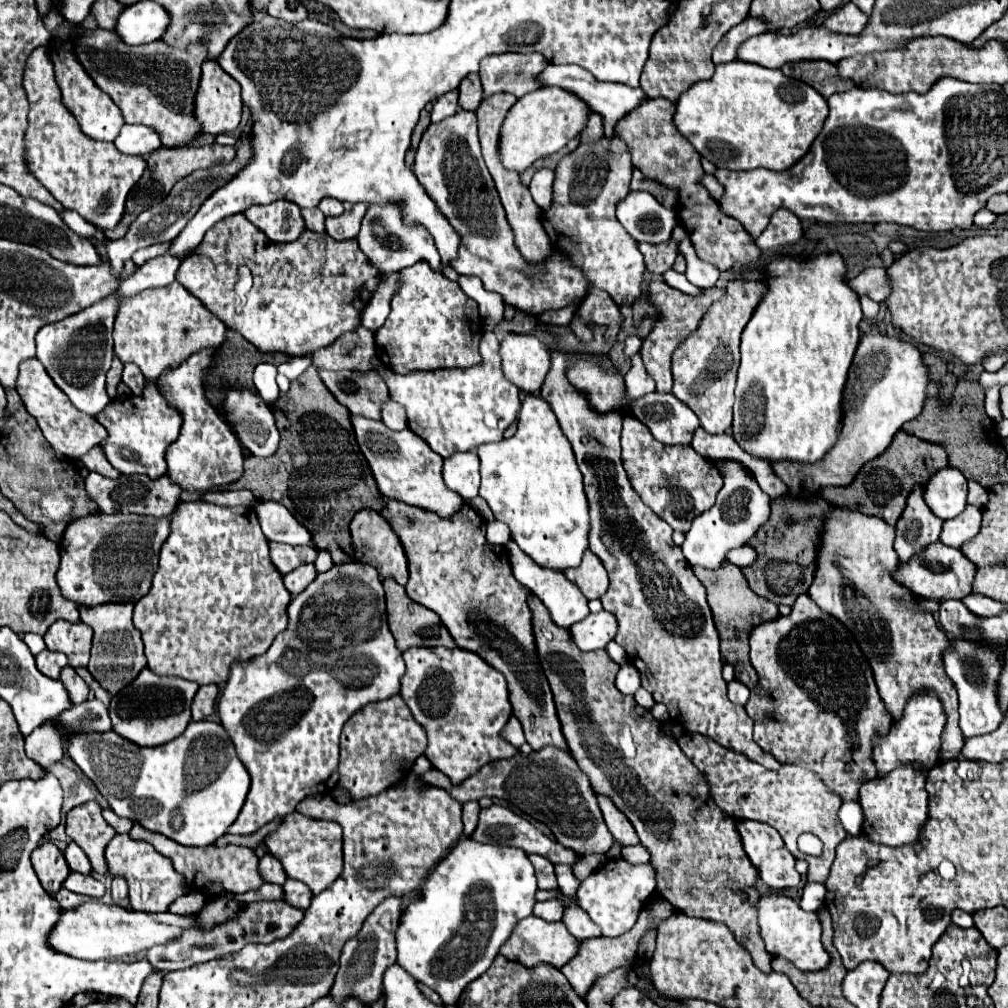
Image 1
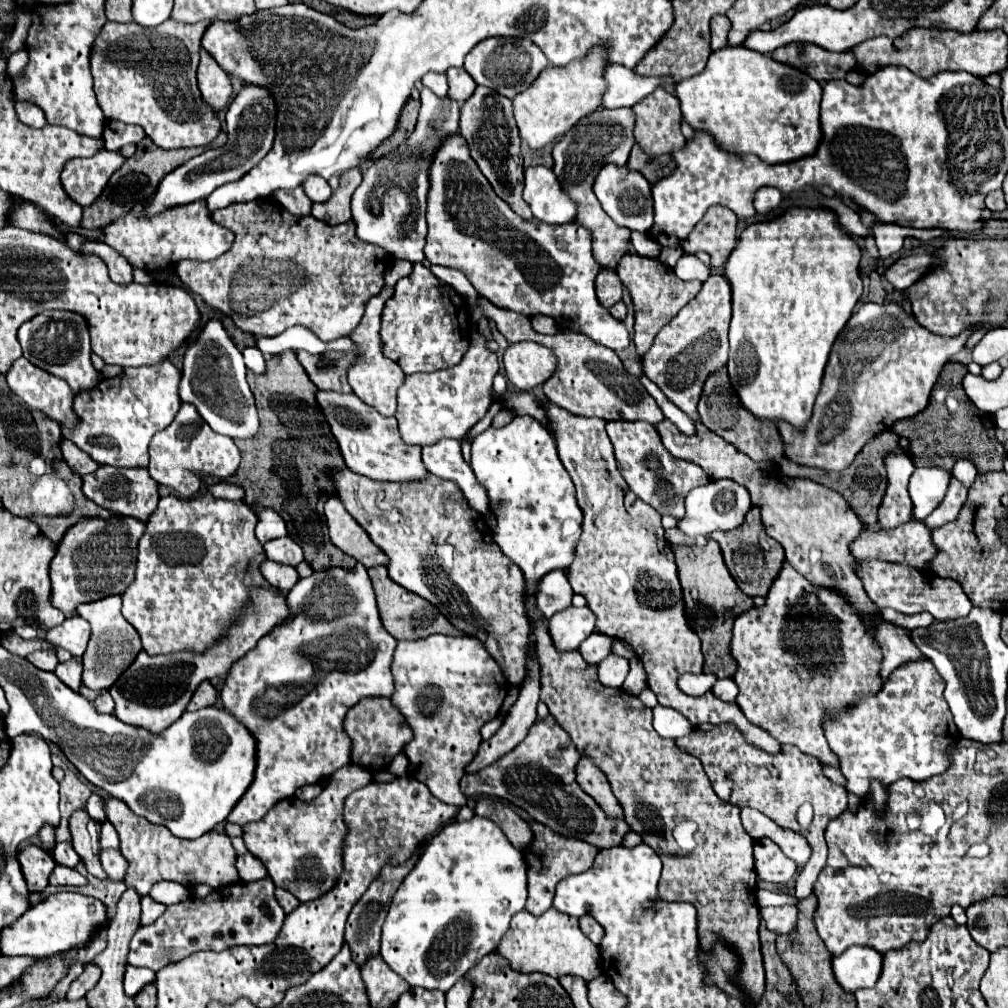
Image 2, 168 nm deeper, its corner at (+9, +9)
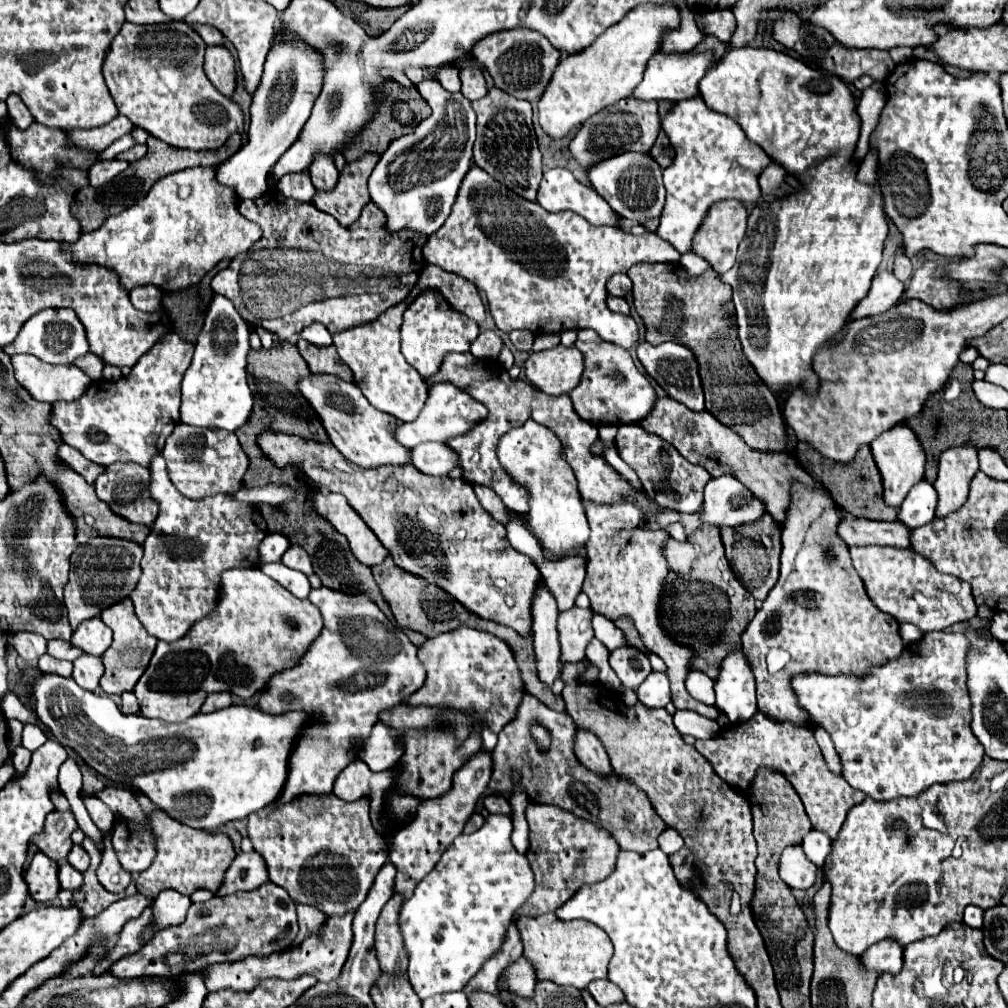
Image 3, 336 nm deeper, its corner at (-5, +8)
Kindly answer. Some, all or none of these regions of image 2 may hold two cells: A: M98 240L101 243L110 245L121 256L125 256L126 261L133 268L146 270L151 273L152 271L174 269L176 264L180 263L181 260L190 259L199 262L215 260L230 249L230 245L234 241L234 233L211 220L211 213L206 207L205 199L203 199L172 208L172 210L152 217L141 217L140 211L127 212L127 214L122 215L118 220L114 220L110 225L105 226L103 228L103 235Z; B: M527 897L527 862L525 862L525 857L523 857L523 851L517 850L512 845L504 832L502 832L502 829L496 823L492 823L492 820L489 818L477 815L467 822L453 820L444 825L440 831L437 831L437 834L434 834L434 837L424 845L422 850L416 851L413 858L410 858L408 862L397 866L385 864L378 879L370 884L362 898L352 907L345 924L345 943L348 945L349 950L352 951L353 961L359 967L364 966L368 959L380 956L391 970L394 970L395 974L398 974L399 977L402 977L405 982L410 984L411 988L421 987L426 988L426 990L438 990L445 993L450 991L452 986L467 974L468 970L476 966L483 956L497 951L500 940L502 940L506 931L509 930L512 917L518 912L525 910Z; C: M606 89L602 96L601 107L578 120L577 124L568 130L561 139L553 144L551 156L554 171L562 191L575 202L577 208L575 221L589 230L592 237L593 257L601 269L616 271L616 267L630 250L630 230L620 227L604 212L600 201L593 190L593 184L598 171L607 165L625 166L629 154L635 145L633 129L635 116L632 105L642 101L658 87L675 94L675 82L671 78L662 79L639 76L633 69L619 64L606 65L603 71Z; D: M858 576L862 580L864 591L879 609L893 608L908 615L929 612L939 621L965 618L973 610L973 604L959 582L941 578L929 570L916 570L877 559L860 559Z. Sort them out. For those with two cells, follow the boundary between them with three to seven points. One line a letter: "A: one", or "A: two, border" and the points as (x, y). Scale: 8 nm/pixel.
A: one
B: two, border (420, 851), (415, 864), (403, 877), (391, 896), (387, 913), (381, 925), (379, 955)
C: two, border (601, 107), (616, 107), (630, 107)
D: one

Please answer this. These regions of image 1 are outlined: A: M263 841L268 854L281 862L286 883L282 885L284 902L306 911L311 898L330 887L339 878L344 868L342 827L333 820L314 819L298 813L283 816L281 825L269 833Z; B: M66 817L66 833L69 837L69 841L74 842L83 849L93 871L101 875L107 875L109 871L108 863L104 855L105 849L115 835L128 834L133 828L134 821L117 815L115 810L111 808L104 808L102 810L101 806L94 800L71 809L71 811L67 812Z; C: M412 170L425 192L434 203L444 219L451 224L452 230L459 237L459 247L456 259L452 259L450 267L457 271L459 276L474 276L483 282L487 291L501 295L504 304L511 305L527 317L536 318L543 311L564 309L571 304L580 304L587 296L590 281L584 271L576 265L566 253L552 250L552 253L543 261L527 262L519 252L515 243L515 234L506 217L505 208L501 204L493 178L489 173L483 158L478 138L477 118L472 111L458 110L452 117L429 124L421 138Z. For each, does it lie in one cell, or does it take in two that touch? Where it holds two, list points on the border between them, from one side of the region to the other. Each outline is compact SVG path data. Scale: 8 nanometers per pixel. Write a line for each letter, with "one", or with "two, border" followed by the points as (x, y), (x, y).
A: two, border (287, 878), (302, 882), (313, 895)
B: two, border (102, 810), (101, 815), (104, 820), (118, 833)
C: one

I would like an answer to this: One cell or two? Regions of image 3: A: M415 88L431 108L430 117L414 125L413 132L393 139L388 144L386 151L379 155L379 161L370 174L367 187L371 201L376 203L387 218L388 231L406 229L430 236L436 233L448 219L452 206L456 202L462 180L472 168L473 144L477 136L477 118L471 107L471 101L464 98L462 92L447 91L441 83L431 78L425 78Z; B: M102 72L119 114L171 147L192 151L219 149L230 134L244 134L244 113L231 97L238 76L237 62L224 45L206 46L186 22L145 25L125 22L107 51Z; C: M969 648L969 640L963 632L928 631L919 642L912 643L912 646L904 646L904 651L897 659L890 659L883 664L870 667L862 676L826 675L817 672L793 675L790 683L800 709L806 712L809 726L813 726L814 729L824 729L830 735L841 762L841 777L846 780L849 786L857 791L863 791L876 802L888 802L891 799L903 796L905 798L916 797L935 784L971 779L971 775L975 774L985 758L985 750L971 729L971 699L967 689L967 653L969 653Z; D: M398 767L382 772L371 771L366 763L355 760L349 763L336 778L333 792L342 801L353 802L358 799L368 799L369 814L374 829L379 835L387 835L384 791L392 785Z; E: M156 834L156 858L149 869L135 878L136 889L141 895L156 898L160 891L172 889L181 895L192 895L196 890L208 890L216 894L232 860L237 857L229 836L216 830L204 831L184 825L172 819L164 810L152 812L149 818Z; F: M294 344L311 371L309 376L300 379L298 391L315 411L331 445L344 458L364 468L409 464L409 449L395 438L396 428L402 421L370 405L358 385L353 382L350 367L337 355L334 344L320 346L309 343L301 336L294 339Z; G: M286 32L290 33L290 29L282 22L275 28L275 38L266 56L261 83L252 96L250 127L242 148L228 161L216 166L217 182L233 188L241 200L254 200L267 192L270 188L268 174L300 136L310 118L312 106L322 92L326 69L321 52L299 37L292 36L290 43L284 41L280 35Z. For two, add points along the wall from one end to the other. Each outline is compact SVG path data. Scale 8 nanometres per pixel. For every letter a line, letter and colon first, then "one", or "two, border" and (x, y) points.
A: one
B: two, border (207, 46), (203, 54), (203, 72), (222, 94), (230, 97)
C: one
D: one
E: one
F: two, border (311, 373), (335, 374), (343, 380), (352, 382)
G: one

